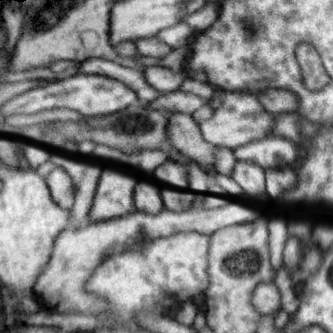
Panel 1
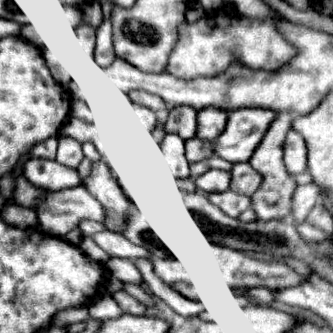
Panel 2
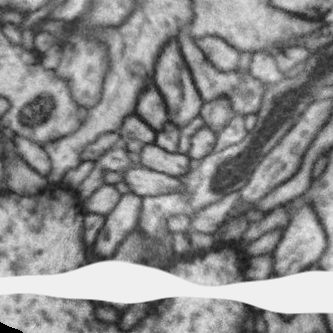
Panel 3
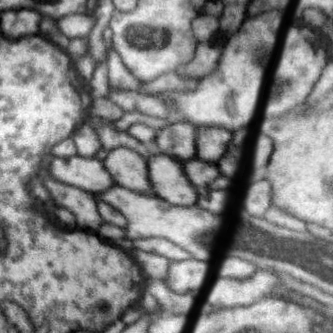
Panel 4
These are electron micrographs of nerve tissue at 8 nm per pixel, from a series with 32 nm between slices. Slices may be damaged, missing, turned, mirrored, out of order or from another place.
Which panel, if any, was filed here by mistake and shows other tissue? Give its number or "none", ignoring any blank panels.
none

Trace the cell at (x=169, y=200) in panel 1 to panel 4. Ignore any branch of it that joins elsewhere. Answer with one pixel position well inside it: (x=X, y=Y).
(x=177, y=141)

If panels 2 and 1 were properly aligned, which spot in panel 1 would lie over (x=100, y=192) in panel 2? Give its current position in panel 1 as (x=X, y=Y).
(x=205, y=149)

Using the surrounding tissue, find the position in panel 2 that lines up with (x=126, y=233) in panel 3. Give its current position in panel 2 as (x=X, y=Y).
(x=47, y=188)

